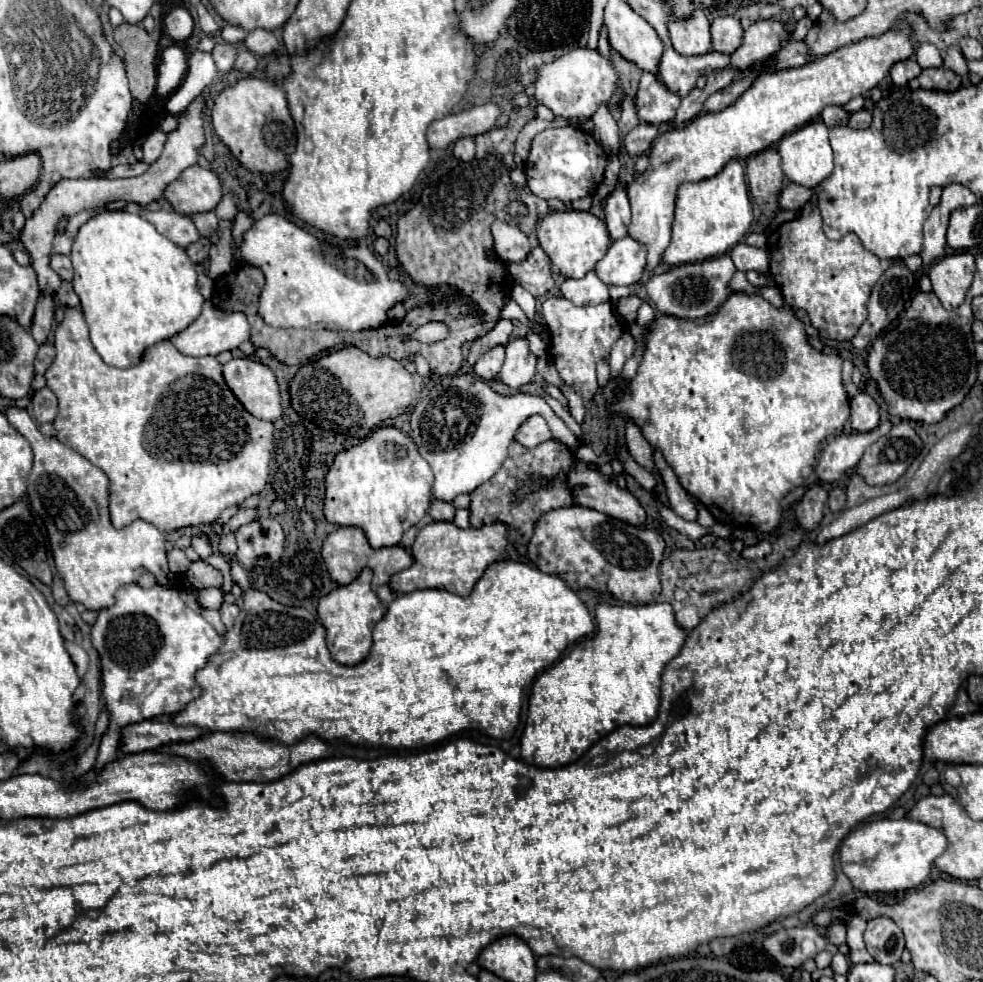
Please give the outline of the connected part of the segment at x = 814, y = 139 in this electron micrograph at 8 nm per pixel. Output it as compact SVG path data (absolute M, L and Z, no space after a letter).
M809 122L801 126L799 130L783 136L777 144L777 150L783 158L785 176L791 182L801 184L805 188L815 188L819 182L829 178L833 172L833 150L829 146L829 130L823 122Z

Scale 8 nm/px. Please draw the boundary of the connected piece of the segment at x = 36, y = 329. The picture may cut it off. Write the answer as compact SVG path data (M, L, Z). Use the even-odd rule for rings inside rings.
M41 294L35 306L35 316L31 322L31 334L37 344L43 344L53 326L53 300L47 294Z

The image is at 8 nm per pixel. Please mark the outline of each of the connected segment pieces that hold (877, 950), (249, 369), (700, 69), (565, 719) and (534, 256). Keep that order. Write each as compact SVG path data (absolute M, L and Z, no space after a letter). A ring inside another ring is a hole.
M873 918L865 930L865 944L869 954L881 964L895 964L905 950L905 938L901 928L891 918ZM893 938L893 946L887 946Z
M233 358L223 366L223 378L235 398L255 418L275 422L281 416L279 386L267 366L251 358Z
M667 48L661 58L659 74L665 86L669 86L669 90L677 90L677 94L681 94L683 98L695 88L699 76L709 76L713 70L723 70L729 66L731 66L731 56L721 52L685 58L679 56L673 48Z
M599 604L597 634L579 642L563 660L545 670L533 684L529 696L527 726L521 736L521 758L527 764L539 768L557 768L577 762L581 754L597 740L605 738L613 730L631 724L645 726L657 718L659 710L659 686L665 666L679 654L687 634L675 622L671 604L641 604L641 606L609 606Z
M533 248L523 262L509 262L509 276L513 284L523 286L535 298L545 296L553 288L553 276L549 268L549 260L541 248Z

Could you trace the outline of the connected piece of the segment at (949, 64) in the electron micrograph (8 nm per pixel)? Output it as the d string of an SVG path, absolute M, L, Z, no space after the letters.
M951 46L951 48L945 52L943 62L945 62L945 64L943 64L945 68L949 68L949 70L953 70L953 72L961 74L961 76L965 76L965 74L967 74L967 60L963 58L963 54L961 54L959 46Z

